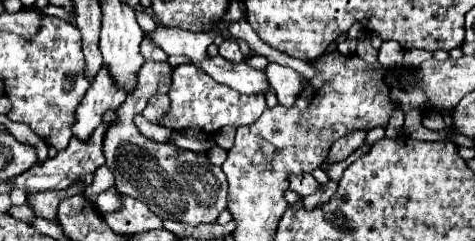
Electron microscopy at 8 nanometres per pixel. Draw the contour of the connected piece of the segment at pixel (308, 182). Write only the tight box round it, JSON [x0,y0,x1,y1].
[290,175,322,197]

